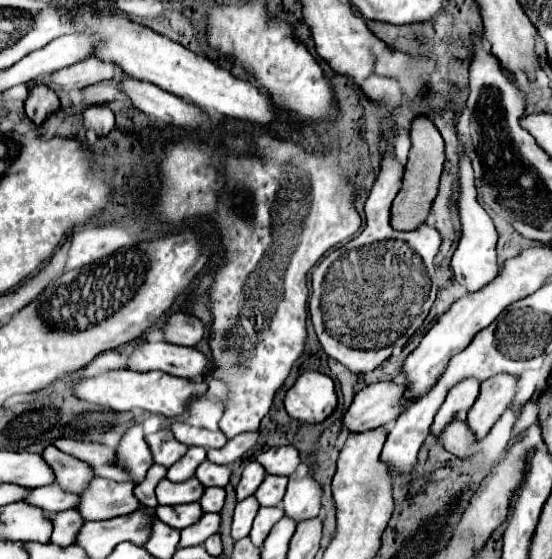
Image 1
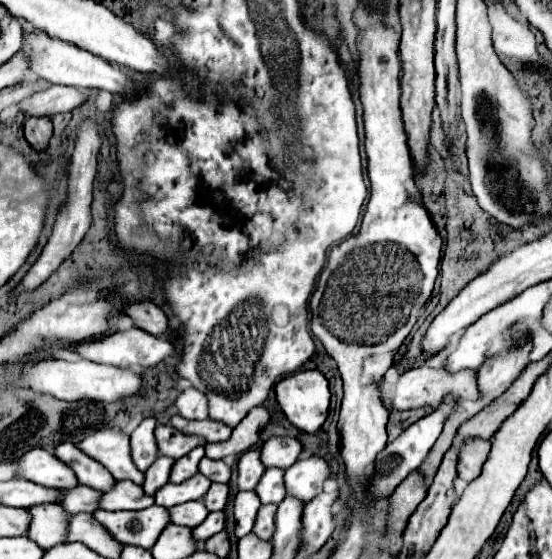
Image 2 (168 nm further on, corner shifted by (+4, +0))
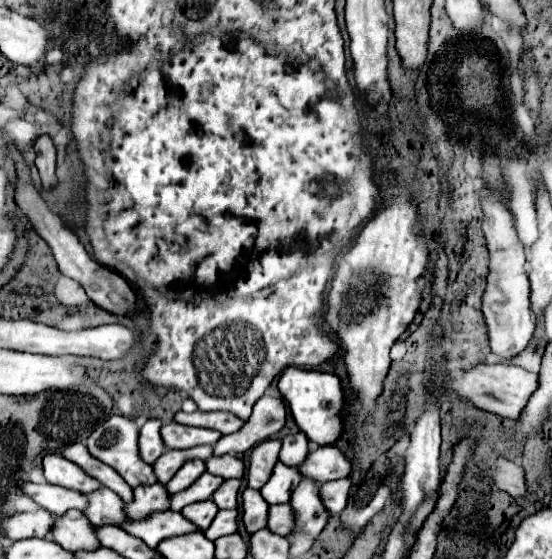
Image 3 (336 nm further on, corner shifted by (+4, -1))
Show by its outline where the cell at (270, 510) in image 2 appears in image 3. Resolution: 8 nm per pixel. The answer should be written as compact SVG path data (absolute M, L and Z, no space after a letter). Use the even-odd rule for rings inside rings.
M290 504L270 506L268 528L280 536L288 536L294 532L294 510L290 508Z

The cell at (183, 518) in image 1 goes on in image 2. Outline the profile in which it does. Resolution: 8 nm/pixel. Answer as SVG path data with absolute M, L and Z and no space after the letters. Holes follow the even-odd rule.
M188 501L188 503L182 503L182 505L170 507L168 513L170 513L170 521L174 525L184 525L184 527L194 529L206 519L206 515L210 511L206 511L202 501Z

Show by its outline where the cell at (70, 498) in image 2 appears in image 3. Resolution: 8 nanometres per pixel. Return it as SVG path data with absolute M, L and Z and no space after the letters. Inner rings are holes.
M100 488L88 494L88 508L84 510L84 514L94 526L108 526L108 524L118 526L122 524L122 520L130 520L126 512L122 512L124 506L126 504L118 494L114 494L108 488Z

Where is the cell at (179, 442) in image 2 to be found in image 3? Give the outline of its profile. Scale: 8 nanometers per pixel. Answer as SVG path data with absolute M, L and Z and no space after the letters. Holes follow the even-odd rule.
M166 424L162 426L162 438L168 448L194 448L200 444L216 444L222 434L210 428L196 428L196 426L184 426L184 424Z

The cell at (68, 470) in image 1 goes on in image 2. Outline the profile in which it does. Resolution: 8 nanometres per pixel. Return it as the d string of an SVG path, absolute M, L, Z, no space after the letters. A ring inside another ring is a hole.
M60 443L54 455L76 473L76 479L80 485L92 487L102 493L114 485L114 477L98 461L82 453L74 443Z

